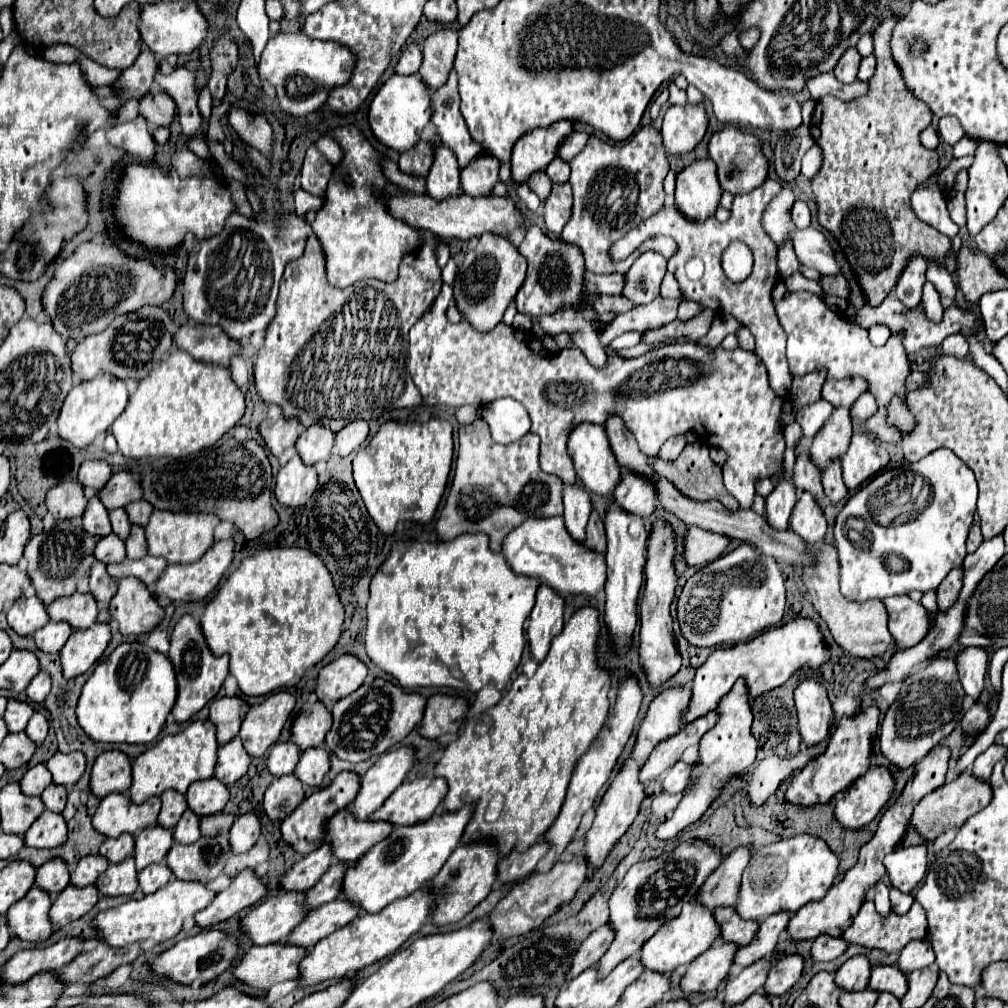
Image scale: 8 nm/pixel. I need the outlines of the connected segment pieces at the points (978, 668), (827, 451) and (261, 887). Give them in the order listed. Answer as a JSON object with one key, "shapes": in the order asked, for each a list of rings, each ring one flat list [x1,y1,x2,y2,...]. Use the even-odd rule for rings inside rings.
{"shapes":[[[969,647,957,657,959,679,965,689,963,707,971,707,979,701,985,689,985,673,987,673,987,653,981,647]],[[837,407,829,421,819,429,819,433,813,439,813,445,809,449,813,463,819,465,819,469,825,469,827,461,841,459,845,455,845,449,849,445,851,437,851,417,847,407]],[[245,869,231,879,231,885,225,891,219,891,215,899,201,913,195,915,195,923,197,927,207,929,211,925,227,921,245,907,255,905,259,899,265,897,265,893,265,883,257,879,251,869]]]}

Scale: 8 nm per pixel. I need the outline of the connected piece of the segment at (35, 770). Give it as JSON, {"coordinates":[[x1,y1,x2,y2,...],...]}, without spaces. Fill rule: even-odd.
{"coordinates":[[35,765,31,767,25,777,21,779,21,793,27,797,39,797,43,793,43,789,47,785,51,785,51,777,49,771,45,769,45,765]]}

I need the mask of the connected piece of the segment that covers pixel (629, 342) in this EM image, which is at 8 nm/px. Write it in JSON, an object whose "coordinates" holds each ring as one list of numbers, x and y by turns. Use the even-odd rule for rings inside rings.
{"coordinates":[[623,333,619,339,615,339,609,347,613,351,619,351,619,349,625,349,625,347,633,347,641,341,641,333]]}

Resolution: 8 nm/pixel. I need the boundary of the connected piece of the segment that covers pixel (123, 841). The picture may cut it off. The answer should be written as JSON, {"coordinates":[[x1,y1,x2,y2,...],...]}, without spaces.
{"coordinates":[[133,837,105,839,99,847,99,855,105,857,109,863,121,863,123,859,133,855]]}

